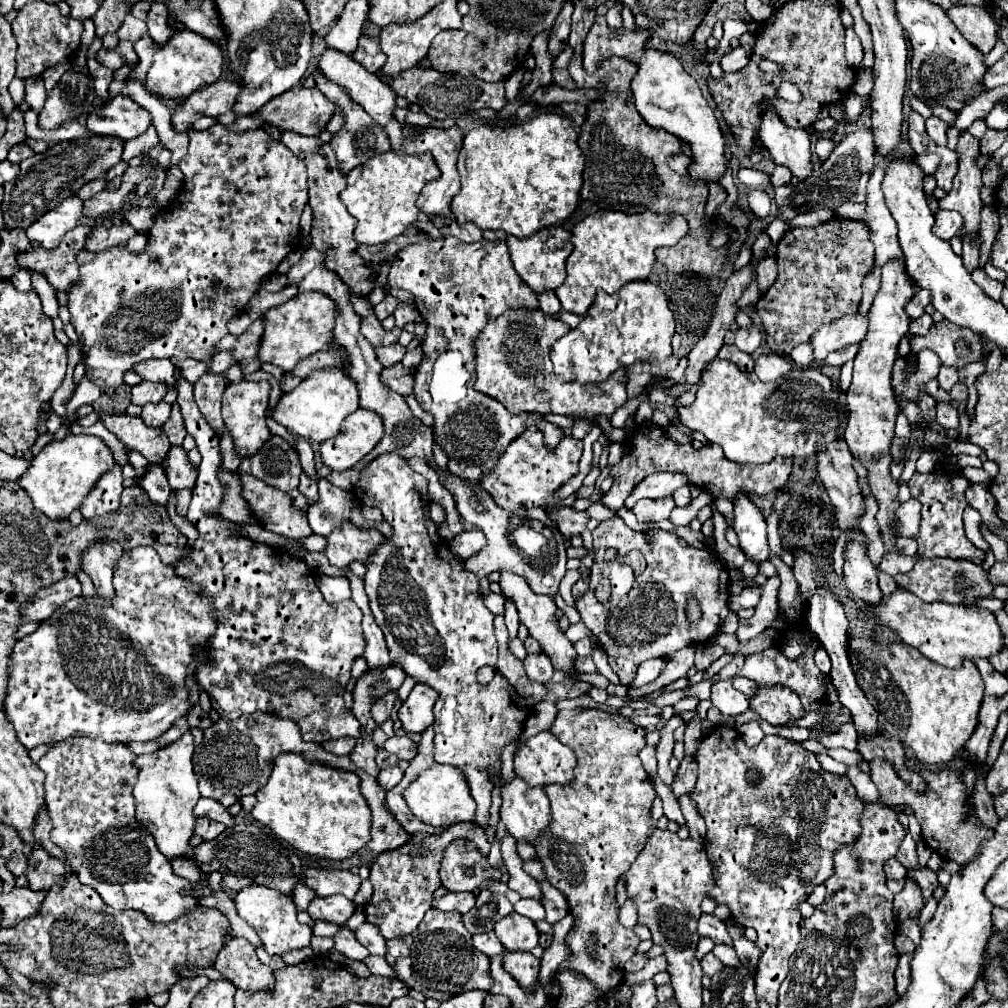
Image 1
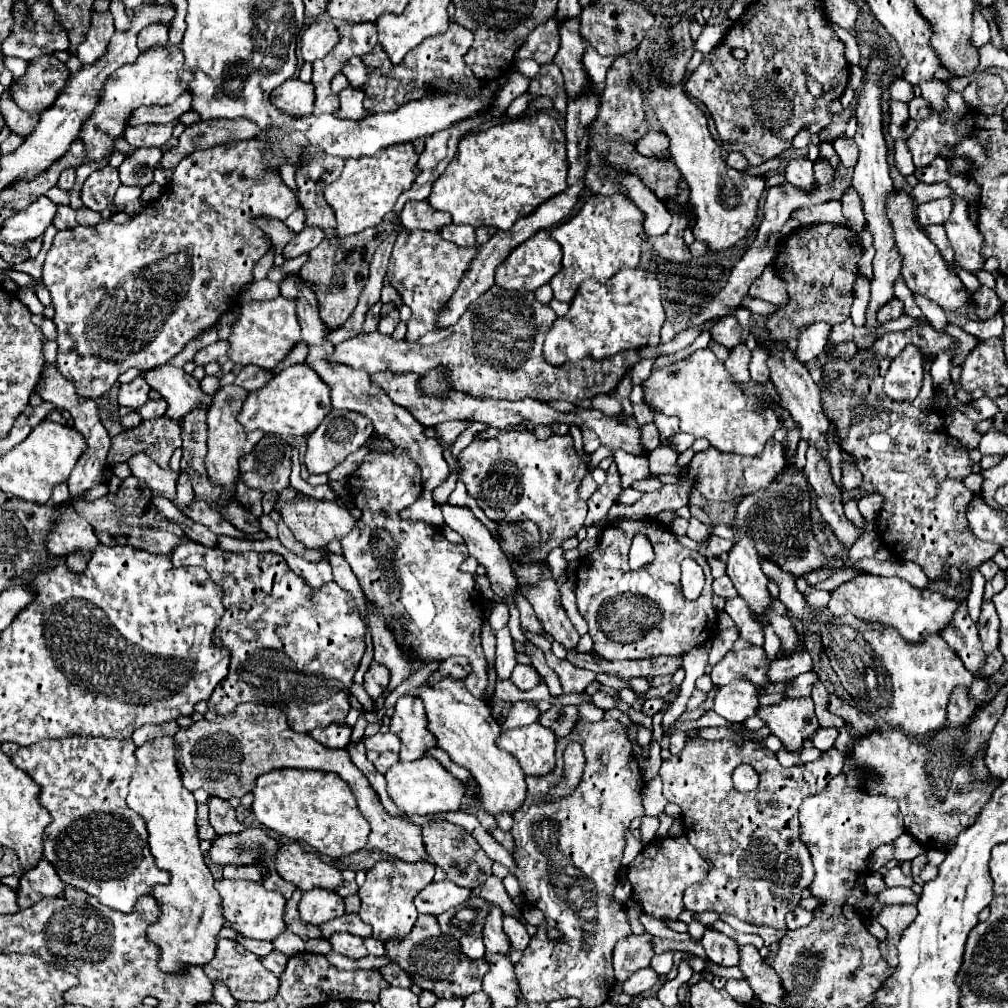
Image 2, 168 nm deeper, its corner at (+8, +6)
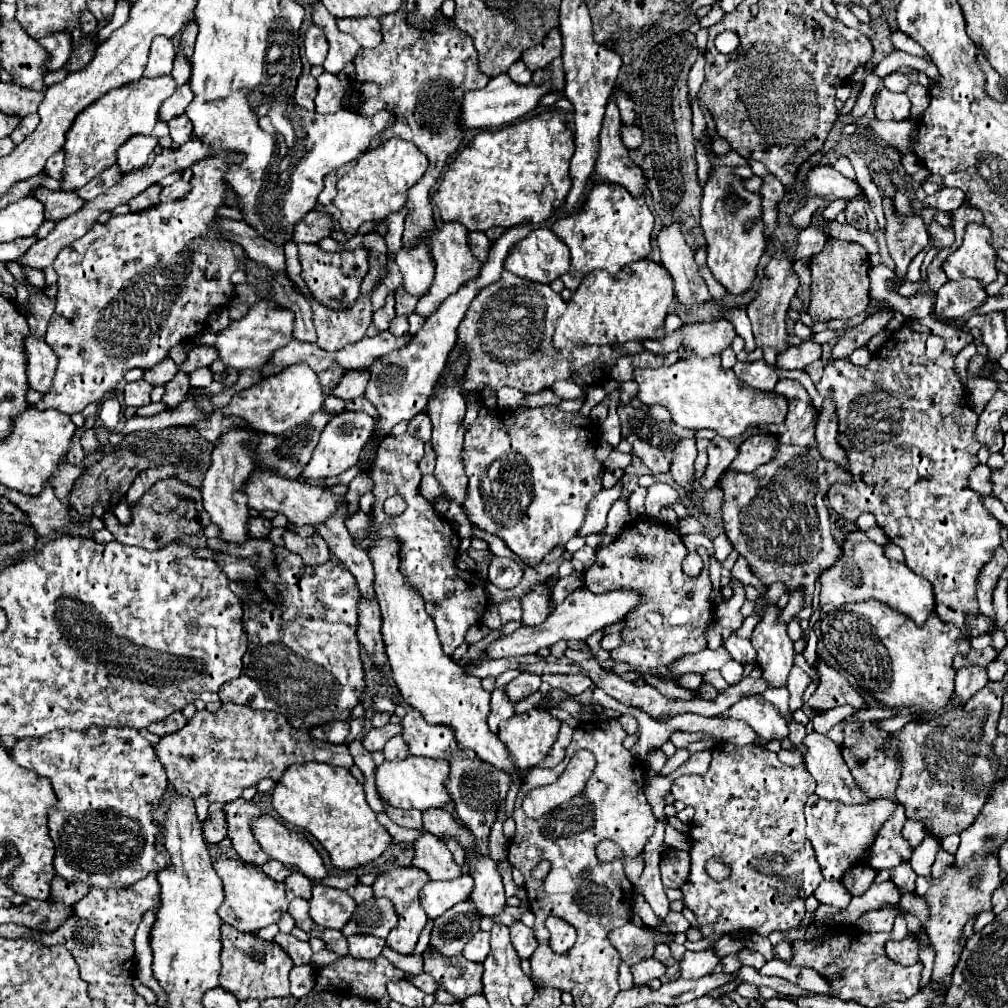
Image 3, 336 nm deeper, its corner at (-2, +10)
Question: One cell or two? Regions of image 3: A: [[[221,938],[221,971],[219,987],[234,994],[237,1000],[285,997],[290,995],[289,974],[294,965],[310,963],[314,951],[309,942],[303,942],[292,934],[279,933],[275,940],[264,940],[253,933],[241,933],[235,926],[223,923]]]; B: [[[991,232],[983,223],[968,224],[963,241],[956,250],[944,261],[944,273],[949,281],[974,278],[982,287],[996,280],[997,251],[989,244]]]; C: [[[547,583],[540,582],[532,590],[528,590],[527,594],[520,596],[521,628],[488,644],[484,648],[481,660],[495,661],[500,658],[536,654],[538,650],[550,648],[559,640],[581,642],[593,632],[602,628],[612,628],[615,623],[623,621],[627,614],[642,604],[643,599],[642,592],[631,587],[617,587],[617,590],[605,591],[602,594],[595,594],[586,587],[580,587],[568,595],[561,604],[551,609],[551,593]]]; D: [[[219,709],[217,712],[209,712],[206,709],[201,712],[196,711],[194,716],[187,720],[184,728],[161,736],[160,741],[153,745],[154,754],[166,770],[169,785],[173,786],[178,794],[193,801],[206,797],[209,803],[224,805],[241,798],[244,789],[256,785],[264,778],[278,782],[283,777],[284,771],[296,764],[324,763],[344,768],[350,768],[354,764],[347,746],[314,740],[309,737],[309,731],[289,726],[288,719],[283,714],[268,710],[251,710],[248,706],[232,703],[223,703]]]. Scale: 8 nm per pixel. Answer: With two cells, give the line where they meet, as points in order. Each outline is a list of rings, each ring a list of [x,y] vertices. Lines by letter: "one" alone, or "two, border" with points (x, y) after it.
A: two, border (274, 941), (287, 953), (295, 964)
B: one
C: two, border (551, 609), (542, 623), (521, 627)
D: one

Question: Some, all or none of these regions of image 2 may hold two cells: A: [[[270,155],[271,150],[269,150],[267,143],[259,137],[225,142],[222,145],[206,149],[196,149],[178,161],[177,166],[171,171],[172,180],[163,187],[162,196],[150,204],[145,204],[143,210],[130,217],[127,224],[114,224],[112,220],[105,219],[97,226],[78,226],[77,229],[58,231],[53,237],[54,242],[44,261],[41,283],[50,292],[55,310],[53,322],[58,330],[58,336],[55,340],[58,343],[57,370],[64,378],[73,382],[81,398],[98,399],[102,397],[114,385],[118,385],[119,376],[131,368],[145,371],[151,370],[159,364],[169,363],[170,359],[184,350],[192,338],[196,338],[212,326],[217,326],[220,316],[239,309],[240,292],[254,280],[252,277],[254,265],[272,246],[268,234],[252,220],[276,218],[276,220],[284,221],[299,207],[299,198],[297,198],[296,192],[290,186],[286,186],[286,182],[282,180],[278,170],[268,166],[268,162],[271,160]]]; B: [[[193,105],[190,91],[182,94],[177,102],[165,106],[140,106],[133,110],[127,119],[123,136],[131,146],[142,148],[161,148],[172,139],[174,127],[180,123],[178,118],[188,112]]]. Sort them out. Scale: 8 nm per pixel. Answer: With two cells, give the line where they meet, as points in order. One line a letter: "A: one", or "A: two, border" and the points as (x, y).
A: one
B: two, border (177, 119), (164, 123), (141, 123), (127, 127)

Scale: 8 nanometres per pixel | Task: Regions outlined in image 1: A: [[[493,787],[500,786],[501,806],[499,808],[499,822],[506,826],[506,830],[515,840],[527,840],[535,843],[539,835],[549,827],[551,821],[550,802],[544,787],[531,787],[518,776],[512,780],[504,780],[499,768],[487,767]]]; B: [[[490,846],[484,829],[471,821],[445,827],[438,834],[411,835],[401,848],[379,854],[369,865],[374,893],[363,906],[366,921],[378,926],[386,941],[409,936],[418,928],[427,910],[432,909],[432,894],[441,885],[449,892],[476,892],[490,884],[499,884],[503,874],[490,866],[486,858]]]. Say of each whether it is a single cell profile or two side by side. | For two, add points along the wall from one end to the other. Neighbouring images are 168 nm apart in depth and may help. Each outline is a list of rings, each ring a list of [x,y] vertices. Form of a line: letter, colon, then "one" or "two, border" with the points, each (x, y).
A: one
B: two, border (485, 855), (469, 839), (454, 839), (444, 849), (439, 862), (438, 876), (441, 884)

